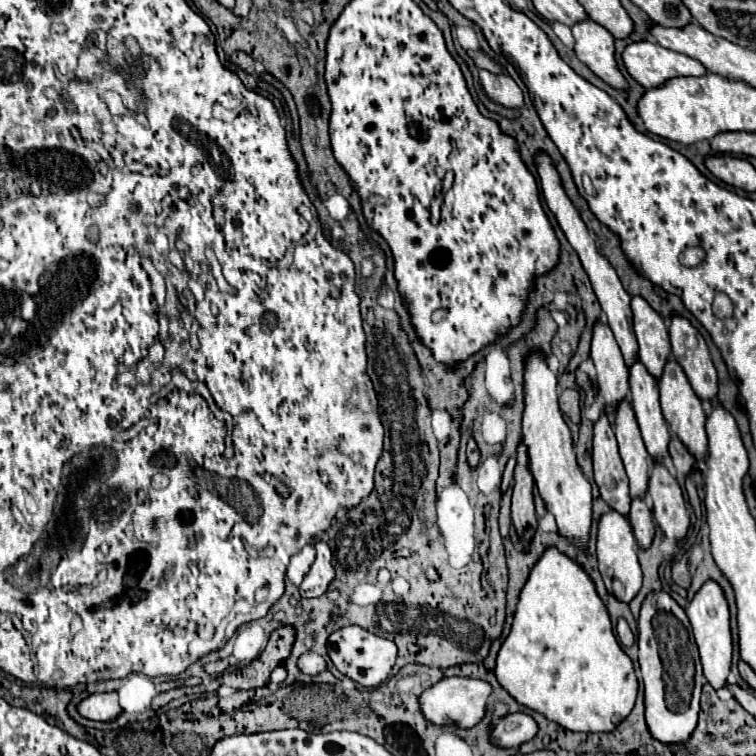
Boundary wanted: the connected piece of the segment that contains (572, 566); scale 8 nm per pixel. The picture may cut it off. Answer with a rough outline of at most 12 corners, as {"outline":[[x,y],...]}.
{"outline":[[557,547],[521,589],[495,675],[569,731],[613,731],[633,661]]}

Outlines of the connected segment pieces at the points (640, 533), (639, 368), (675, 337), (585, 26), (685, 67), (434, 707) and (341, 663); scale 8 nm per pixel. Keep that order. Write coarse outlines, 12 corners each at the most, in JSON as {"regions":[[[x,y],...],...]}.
{"regions":[[[641,497],[631,501],[629,521],[641,547],[653,541],[653,513]],[[635,357],[629,391],[645,447],[667,457],[669,427],[653,375]],[[671,315],[671,355],[695,393],[711,401],[717,373],[703,335]],[[593,19],[571,27],[577,57],[607,85],[627,89],[613,35]],[[647,39],[621,57],[645,89],[675,75],[699,77],[699,61]],[[447,677],[423,691],[421,709],[435,725],[479,723],[491,685]],[[357,625],[333,631],[329,657],[343,675],[377,687],[397,647]]]}

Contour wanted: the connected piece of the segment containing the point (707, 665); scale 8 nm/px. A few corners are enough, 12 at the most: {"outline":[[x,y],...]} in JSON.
{"outline":[[709,579],[687,607],[703,675],[715,689],[731,669],[729,605]]}

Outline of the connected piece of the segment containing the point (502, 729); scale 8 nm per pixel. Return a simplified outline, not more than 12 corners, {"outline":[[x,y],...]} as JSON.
{"outline":[[509,713],[495,725],[491,741],[519,747],[537,735],[531,715]]}

